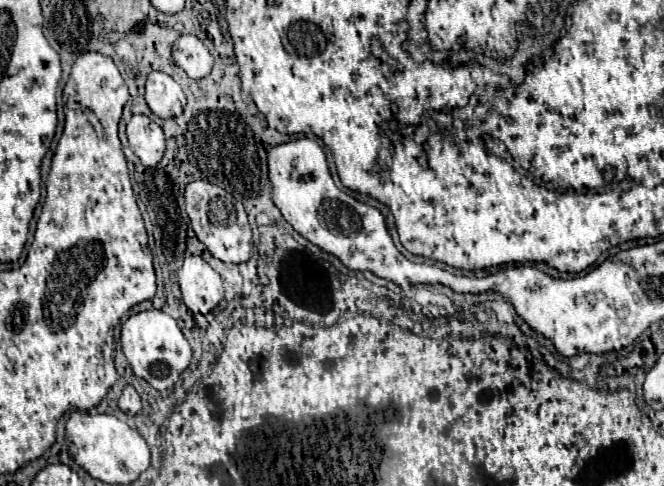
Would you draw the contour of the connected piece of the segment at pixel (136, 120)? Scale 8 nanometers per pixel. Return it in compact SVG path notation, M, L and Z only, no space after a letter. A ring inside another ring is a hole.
M132 115L126 125L128 145L146 167L156 167L164 155L164 133L158 123L146 115Z

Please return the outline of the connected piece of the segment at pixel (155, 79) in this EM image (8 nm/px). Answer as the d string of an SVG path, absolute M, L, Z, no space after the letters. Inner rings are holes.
M152 71L146 81L146 103L150 111L162 119L178 117L184 107L184 93L170 75Z

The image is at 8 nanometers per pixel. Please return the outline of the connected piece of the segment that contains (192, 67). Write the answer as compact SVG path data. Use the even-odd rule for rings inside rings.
M182 35L172 47L172 57L180 69L186 71L192 79L202 79L210 73L214 59L204 43L194 35Z

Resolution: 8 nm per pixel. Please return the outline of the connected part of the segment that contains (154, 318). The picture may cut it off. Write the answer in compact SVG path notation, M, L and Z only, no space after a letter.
M158 309L130 315L128 321L122 325L120 341L122 341L122 351L128 359L134 375L146 379L158 391L170 389L178 381L180 373L192 361L190 343L182 335L178 323L170 315L166 315L164 311L158 311Z

